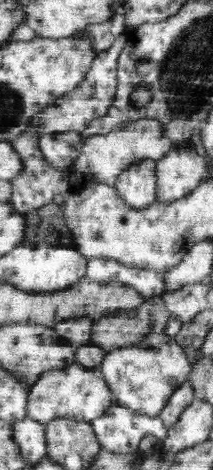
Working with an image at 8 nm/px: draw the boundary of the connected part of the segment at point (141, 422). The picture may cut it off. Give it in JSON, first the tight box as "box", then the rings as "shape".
{"box":[90,403,167,454],"shape":[[[114,403],[90,425],[96,431],[102,449],[114,454],[139,453],[139,443],[147,435],[153,435],[162,443],[167,429],[158,415],[143,415]]]}

